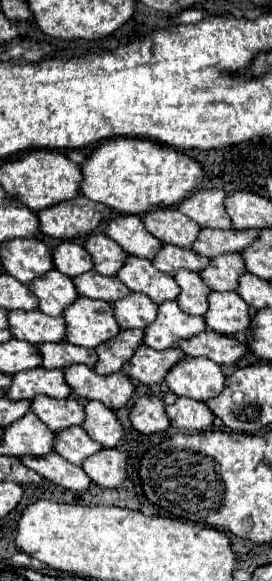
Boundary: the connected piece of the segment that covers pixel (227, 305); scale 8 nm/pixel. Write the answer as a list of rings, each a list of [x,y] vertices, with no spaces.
[[[211,291],[205,323],[221,335],[235,335],[251,325],[251,307],[239,293]]]

